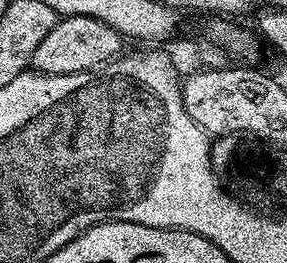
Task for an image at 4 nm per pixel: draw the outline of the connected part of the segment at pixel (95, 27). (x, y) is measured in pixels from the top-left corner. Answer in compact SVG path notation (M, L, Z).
M63 16L40 41L30 59L30 68L43 76L92 72L115 59L124 44L124 37L112 26L87 16Z

